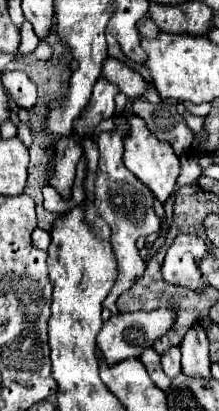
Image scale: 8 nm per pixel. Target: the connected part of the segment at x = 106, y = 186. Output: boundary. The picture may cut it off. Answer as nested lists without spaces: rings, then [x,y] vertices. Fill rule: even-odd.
[[[119,130],[101,132],[97,138],[99,146],[99,170],[97,170],[97,184],[95,184],[95,206],[99,214],[107,220],[111,226],[111,244],[117,258],[117,280],[109,292],[109,310],[115,314],[115,302],[117,298],[133,286],[133,282],[145,272],[145,262],[139,256],[139,250],[135,246],[139,236],[149,236],[159,230],[159,220],[153,212],[153,194],[137,182],[137,178],[125,168],[123,164],[123,134]]]

